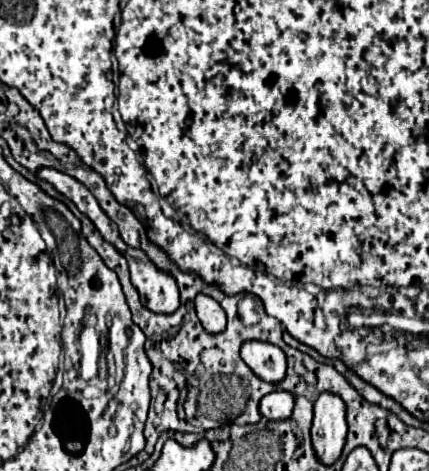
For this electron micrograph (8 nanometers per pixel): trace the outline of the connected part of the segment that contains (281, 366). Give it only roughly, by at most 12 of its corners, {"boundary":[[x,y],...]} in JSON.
{"boundary":[[246,341],[240,355],[266,383],[286,375],[286,355],[272,343]]}

